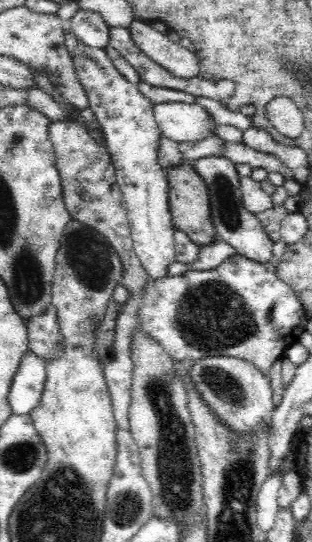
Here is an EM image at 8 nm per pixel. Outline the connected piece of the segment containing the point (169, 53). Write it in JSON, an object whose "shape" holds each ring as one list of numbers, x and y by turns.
{"shape":[[134,20,129,31,139,50,169,73,180,79,190,79,199,75,201,62,198,56,182,47,179,42,171,42,150,23]]}

